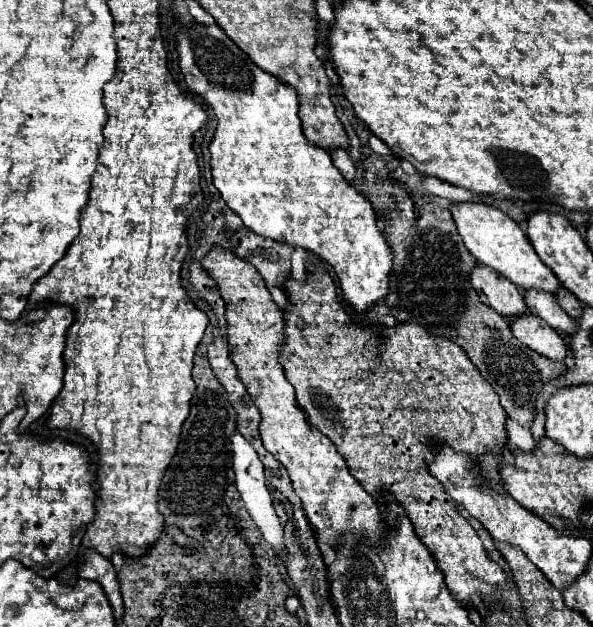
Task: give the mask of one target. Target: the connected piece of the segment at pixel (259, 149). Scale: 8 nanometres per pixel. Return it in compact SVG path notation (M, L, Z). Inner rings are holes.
M193 21L179 29L175 39L179 67L185 75L187 87L201 95L213 107L217 117L217 129L209 143L209 153L213 185L225 203L253 233L303 247L323 257L335 269L345 299L363 315L377 299L383 299L389 293L393 253L375 225L375 211L371 203L349 181L345 181L325 149L305 139L301 119L297 115L299 101L295 89L257 67L215 23L203 25Z

